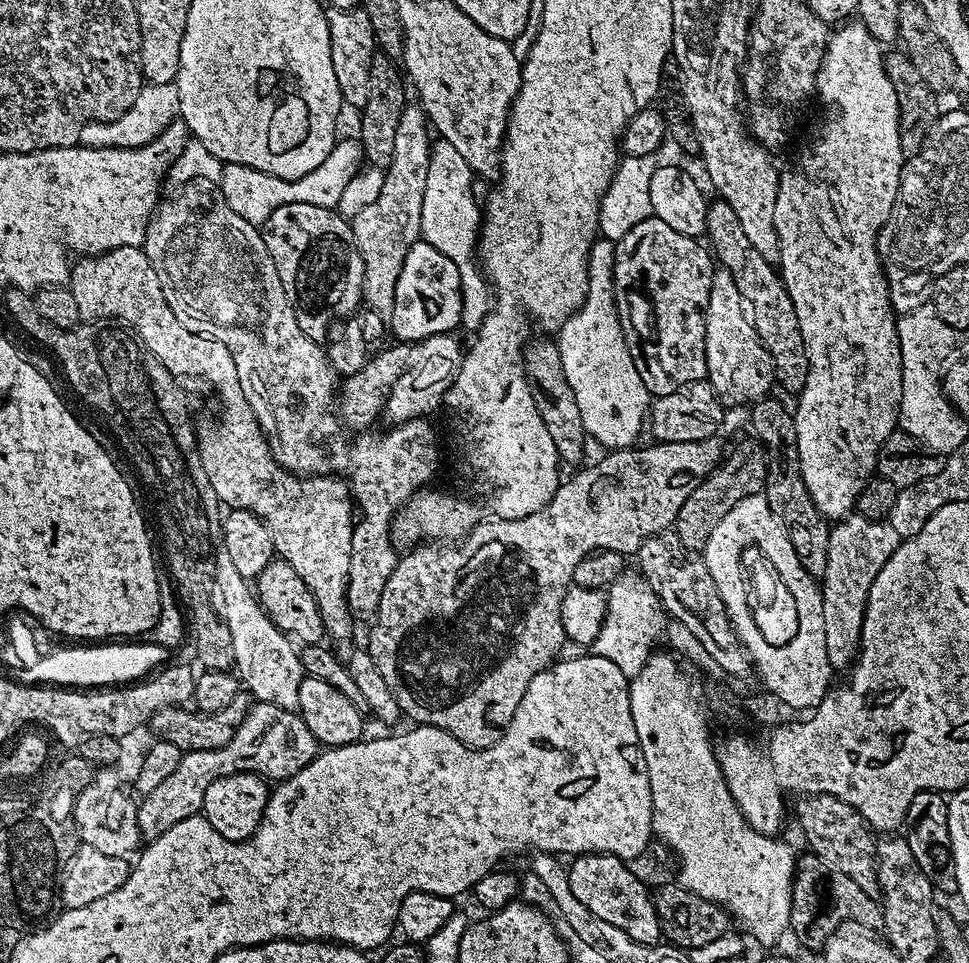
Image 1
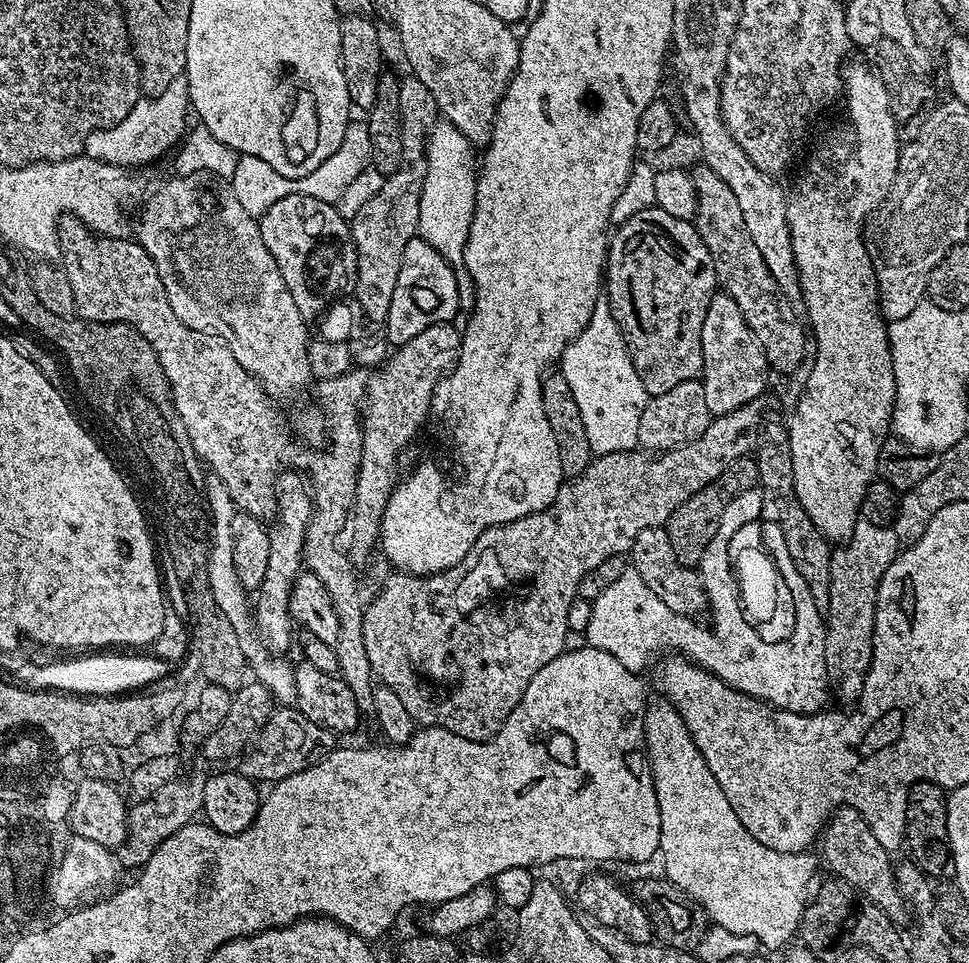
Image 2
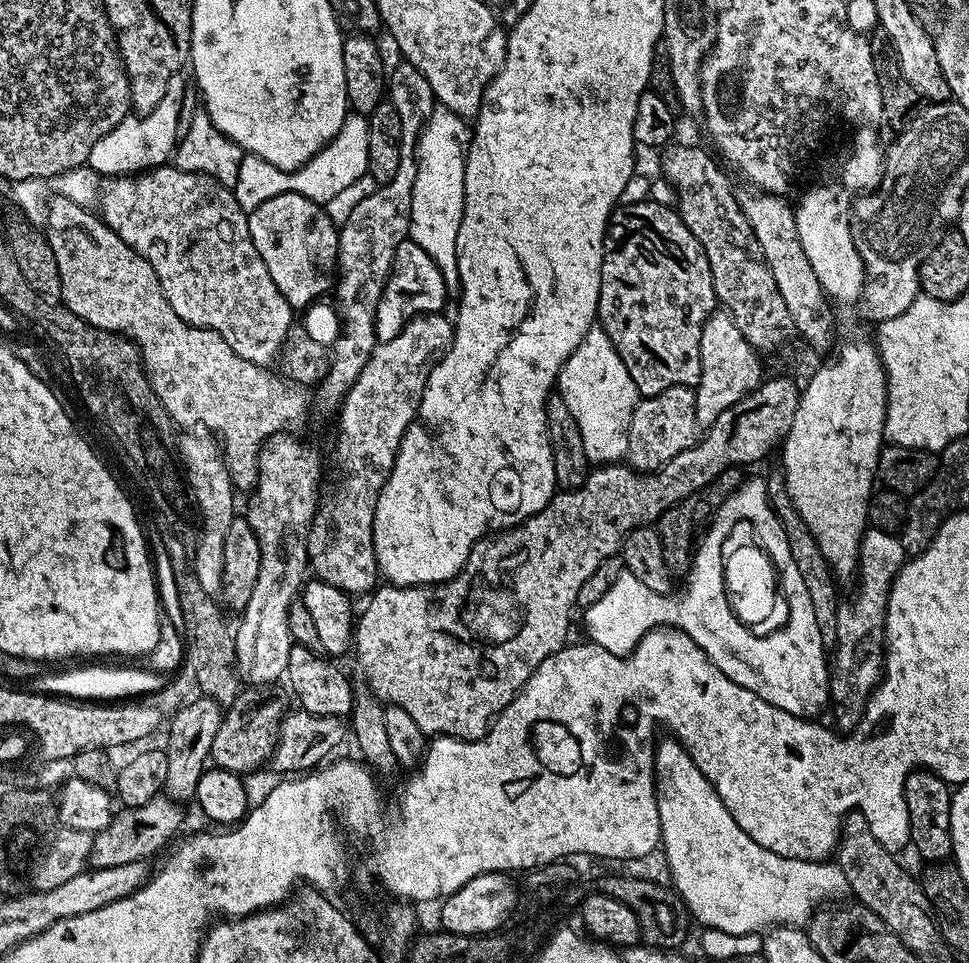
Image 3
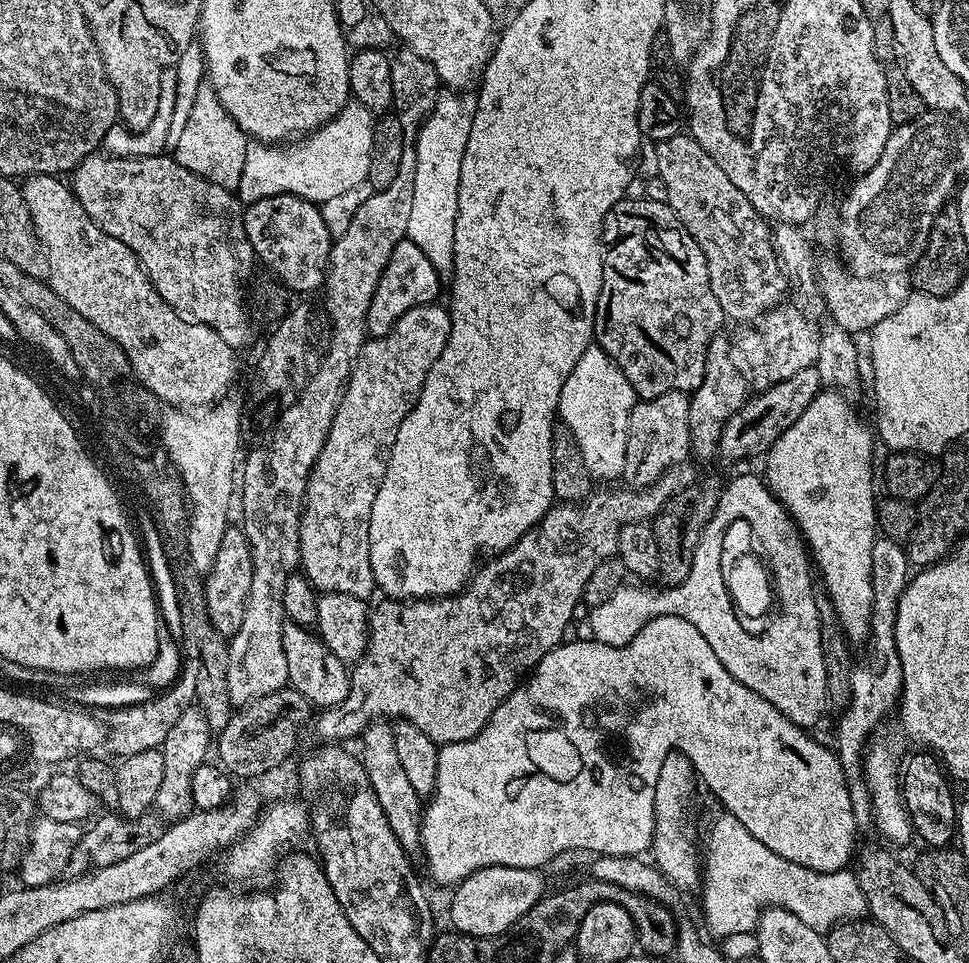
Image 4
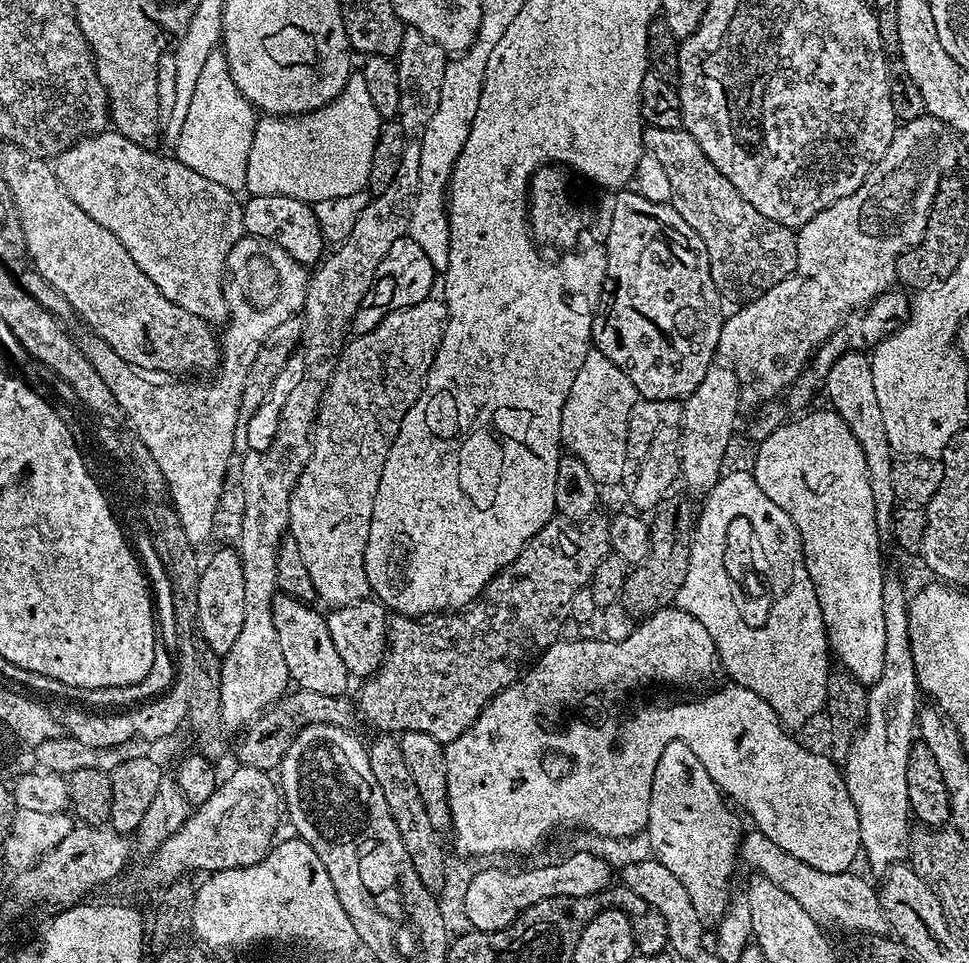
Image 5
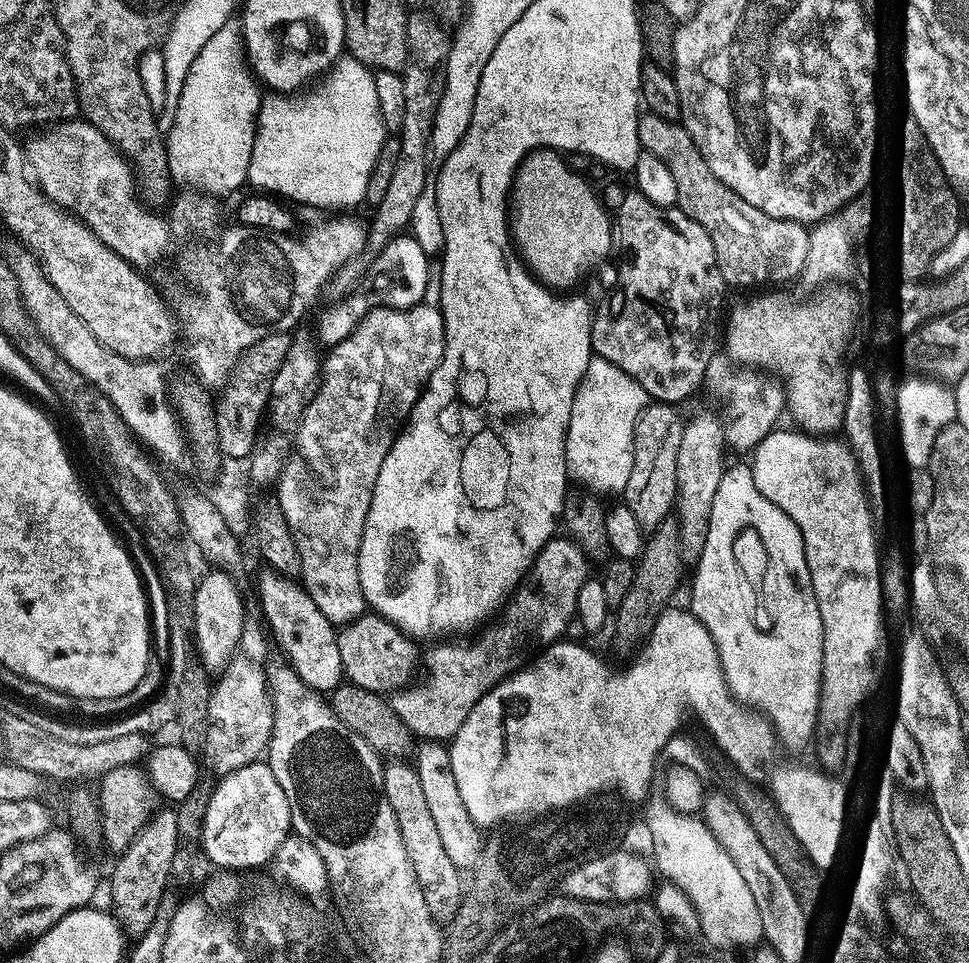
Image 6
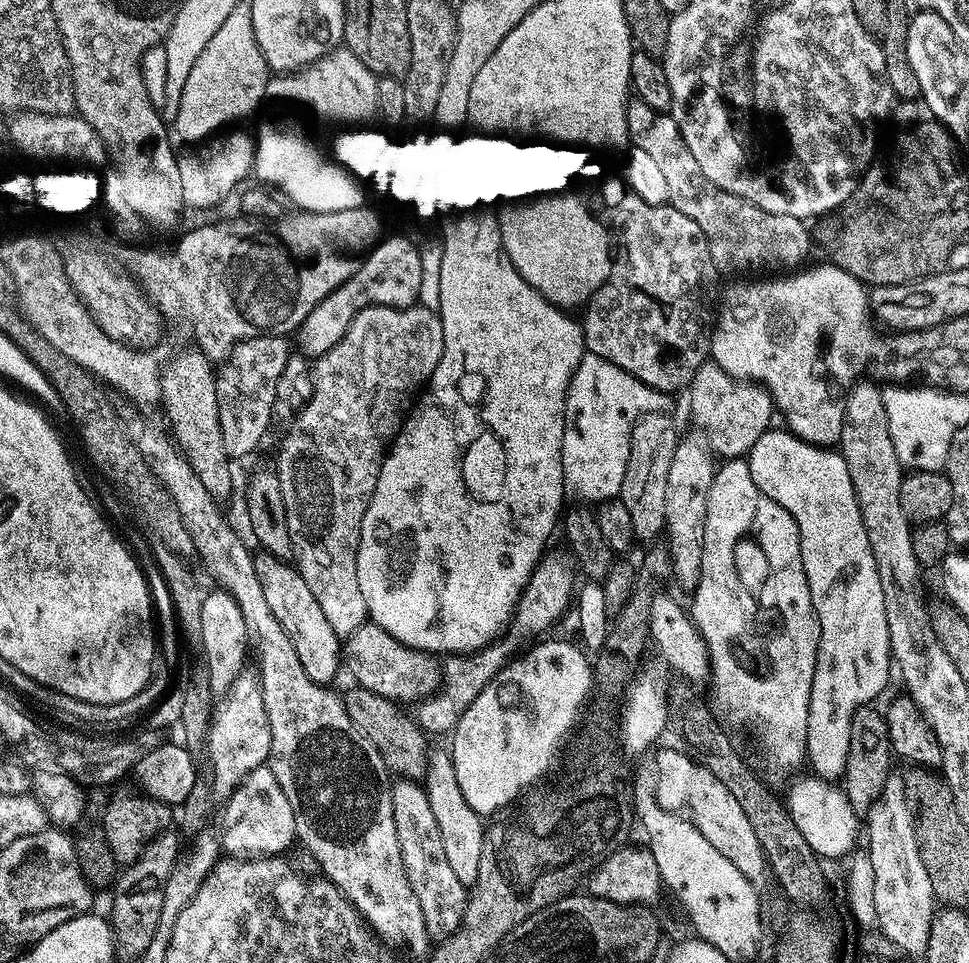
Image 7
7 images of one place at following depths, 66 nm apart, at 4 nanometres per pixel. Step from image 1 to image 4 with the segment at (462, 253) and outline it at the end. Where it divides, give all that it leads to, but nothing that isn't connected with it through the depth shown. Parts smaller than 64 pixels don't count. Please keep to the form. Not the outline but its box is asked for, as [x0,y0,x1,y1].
[406,90,475,282]

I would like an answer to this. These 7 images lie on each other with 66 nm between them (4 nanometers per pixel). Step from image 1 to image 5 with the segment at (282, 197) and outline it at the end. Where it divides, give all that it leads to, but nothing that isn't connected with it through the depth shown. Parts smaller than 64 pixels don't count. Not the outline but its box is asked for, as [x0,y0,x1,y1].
[246,75,382,202]

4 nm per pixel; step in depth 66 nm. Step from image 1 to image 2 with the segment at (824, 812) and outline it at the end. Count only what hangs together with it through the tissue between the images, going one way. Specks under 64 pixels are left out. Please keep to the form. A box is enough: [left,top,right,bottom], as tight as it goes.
[818,806,910,926]

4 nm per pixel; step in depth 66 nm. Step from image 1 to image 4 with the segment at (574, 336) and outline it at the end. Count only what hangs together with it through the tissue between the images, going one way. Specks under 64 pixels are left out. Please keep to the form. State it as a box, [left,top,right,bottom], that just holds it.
[559,346,638,482]

